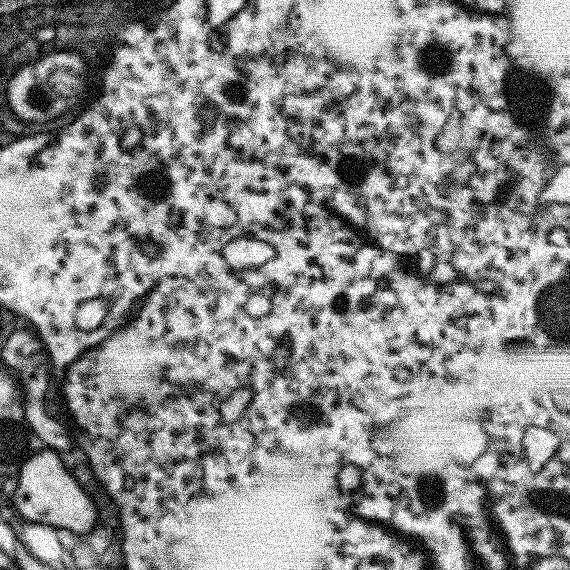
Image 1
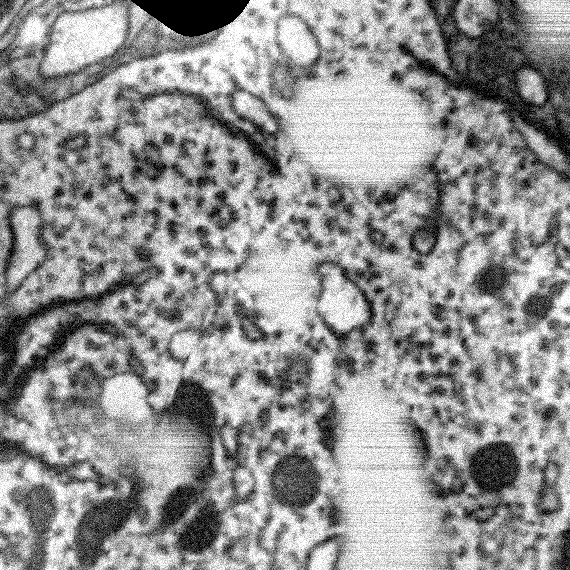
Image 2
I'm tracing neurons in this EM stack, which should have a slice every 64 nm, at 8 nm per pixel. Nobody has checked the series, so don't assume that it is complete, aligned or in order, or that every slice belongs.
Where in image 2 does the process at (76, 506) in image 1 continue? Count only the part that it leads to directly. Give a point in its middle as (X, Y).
(80, 40)

